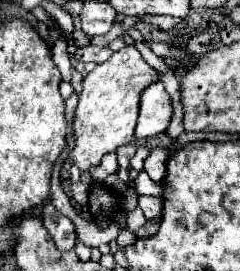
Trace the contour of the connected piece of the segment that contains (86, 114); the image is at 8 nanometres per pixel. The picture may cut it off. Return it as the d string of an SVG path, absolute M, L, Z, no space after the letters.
M124 47L112 53L106 63L96 65L96 69L86 75L84 91L80 95L74 119L76 147L70 151L70 159L80 167L80 171L88 171L90 167L98 165L106 153L134 141L140 95L144 87L160 81L160 77L162 75L156 69L146 65L136 47Z

